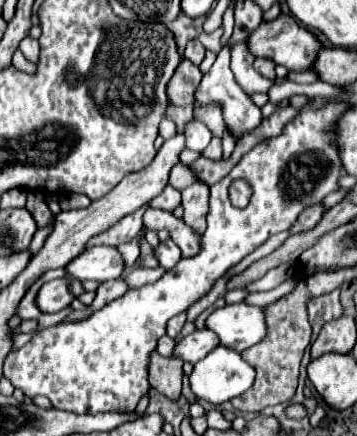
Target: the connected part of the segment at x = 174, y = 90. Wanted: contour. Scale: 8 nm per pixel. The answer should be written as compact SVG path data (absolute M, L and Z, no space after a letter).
M183 59L167 85L169 101L175 105L193 105L195 89L199 85L201 77L203 77L201 69L197 65L193 65L189 59Z

